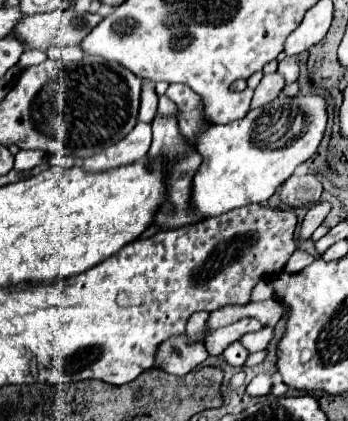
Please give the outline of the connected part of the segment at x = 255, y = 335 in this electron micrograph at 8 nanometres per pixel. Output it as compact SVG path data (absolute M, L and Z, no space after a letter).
M262 328L258 332L250 332L250 334L242 336L240 342L246 344L246 348L250 348L250 352L258 352L258 350L268 348L272 336L274 336L274 328Z

